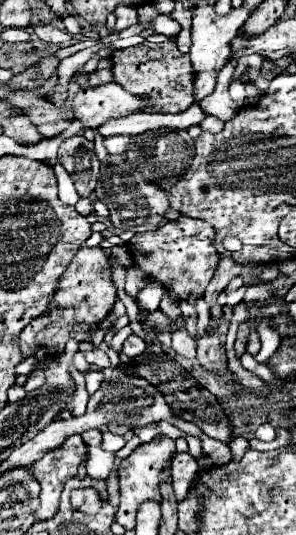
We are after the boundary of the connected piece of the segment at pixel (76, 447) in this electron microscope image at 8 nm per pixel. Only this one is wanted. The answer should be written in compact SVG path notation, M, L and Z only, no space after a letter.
M73 435L31 465L35 479L41 483L41 505L37 509L37 519L49 519L57 513L61 489L69 477L77 475L77 467L85 453L87 445L81 435Z

